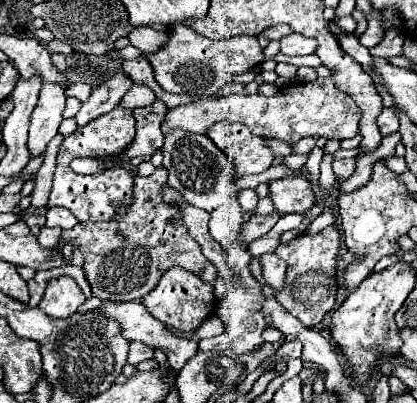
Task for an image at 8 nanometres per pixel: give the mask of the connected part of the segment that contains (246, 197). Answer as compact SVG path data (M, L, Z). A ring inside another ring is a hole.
M241 190L239 192L239 204L245 212L255 212L257 202L259 202L259 198L257 198L255 190Z

